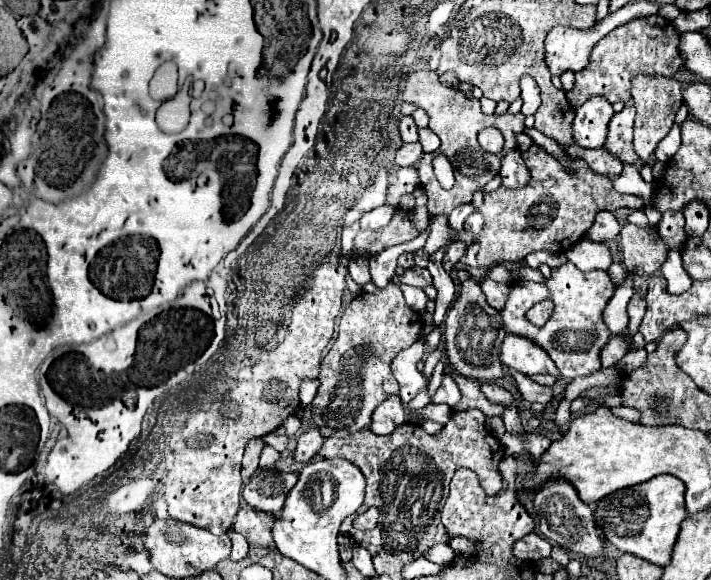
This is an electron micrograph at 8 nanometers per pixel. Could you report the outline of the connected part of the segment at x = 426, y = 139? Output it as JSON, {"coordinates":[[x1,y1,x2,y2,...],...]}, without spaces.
{"coordinates":[[423,128,417,134,419,134,419,144,423,146,423,152,435,152,435,148,439,146,439,138,429,128]]}

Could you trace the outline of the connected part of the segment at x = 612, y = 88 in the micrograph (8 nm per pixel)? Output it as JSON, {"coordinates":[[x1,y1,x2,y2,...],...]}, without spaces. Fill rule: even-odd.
{"coordinates":[[655,14,641,20,631,20,607,36,603,36,593,52,591,62,585,70,575,74,575,88,567,94,567,100,573,108,579,108,593,96,603,96,611,104,629,102,631,98,631,78,637,74,661,74,673,76,683,66,683,58,679,54,679,32,673,22]]}

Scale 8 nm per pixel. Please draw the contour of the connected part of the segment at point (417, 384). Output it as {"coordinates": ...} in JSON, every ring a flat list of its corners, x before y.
{"coordinates":[[415,342,409,348,405,348,401,354,397,354,397,358,393,360,391,370,401,386,399,398,401,398,403,406,407,406,411,402,411,398,427,386,423,374,417,370,417,362,422,359,424,350,424,342]]}

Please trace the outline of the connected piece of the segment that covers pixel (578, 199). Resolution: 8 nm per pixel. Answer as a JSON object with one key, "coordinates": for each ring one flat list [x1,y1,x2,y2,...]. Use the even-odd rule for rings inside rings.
{"coordinates":[[533,144,521,156,531,174,529,186,515,190,501,186,495,192,485,194,483,206,479,208,485,218,485,226,477,236,479,266,491,266,501,260,511,260,503,256,515,256,515,260,523,260,535,250,565,252,587,234,597,212,613,212,617,208,645,208,645,200,641,196,619,194,613,188,613,182,607,176,593,172,583,158,569,156,573,172,567,172,565,164,561,164,553,154,537,144]]}

